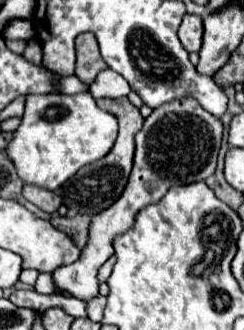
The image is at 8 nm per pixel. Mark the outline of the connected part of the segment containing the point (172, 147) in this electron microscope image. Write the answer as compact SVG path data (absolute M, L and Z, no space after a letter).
M179 99L179 101L171 101L167 105L161 105L157 109L153 109L153 113L145 119L143 129L135 135L135 161L133 161L133 171L131 171L131 181L127 183L127 189L123 191L123 197L119 197L119 201L115 201L115 205L111 205L111 209L105 209L103 213L95 215L91 219L89 225L89 241L87 245L81 249L81 257L75 263L69 263L61 269L57 269L53 273L53 281L57 285L57 291L67 291L77 299L91 299L97 295L97 269L113 255L113 239L123 235L125 231L129 231L133 227L133 221L137 217L137 213L145 207L145 205L153 205L157 203L171 187L177 185L189 185L189 183L197 183L197 181L205 181L207 177L211 177L215 173L217 167L217 153L221 147L221 137L223 137L223 121L211 113L207 113L195 99Z

